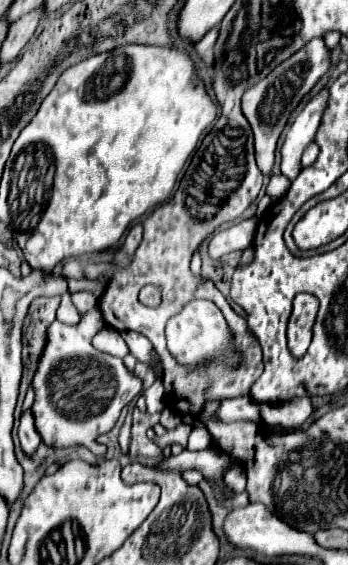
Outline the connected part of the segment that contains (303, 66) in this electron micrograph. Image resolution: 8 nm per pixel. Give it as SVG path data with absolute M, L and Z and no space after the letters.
M312 39L308 45L304 45L296 55L280 63L266 79L250 87L242 97L242 113L248 119L254 141L256 141L256 161L264 175L270 173L274 165L274 151L280 131L284 129L290 113L296 109L300 99L316 85L316 81L328 71L330 67L330 51L326 47L316 47L316 39Z

